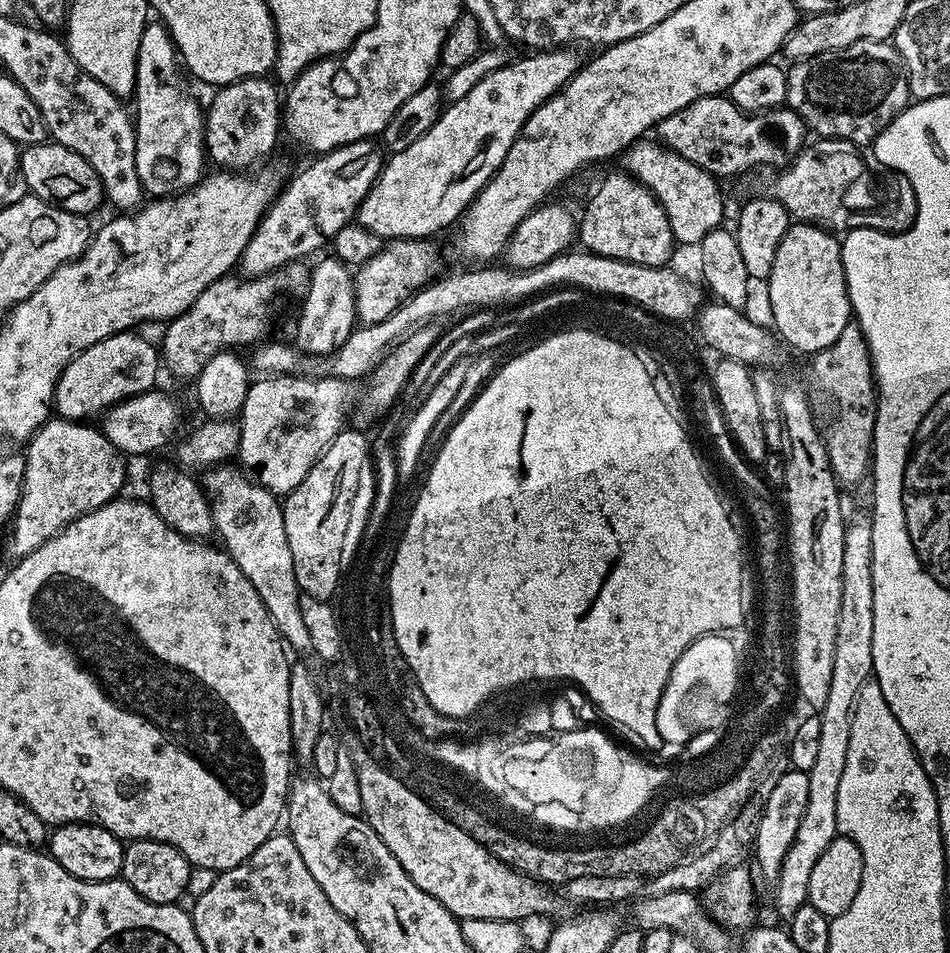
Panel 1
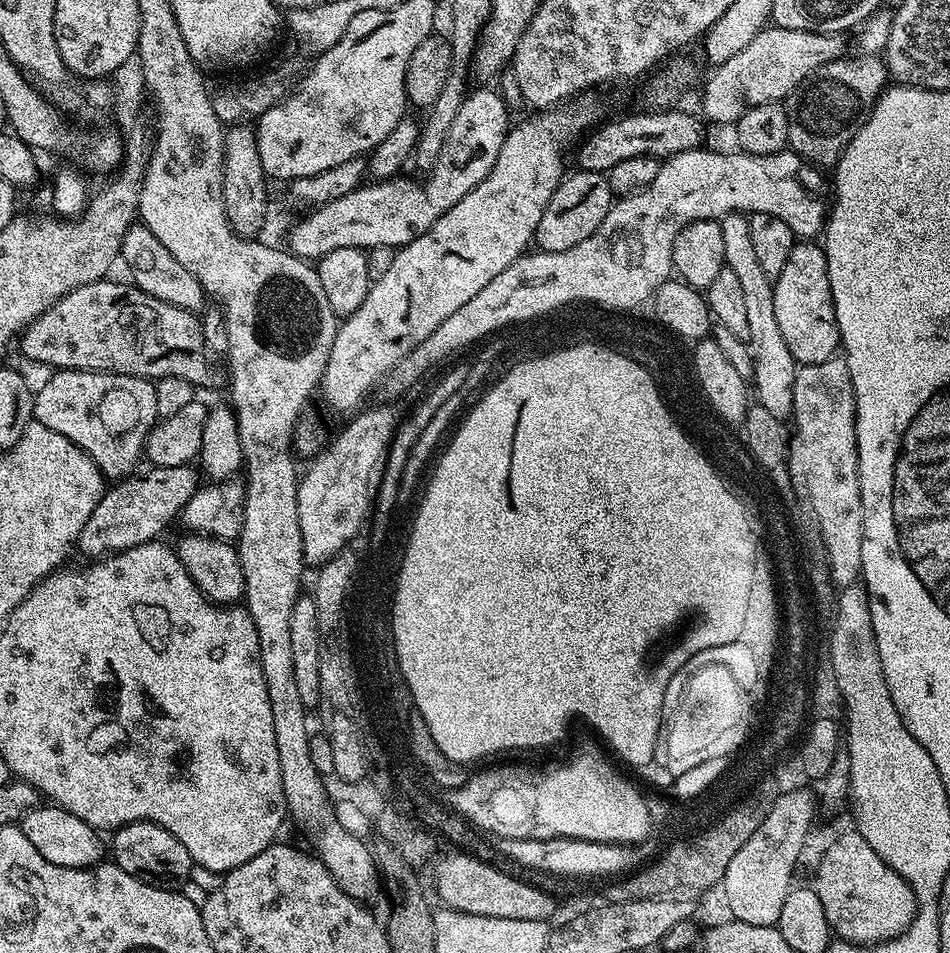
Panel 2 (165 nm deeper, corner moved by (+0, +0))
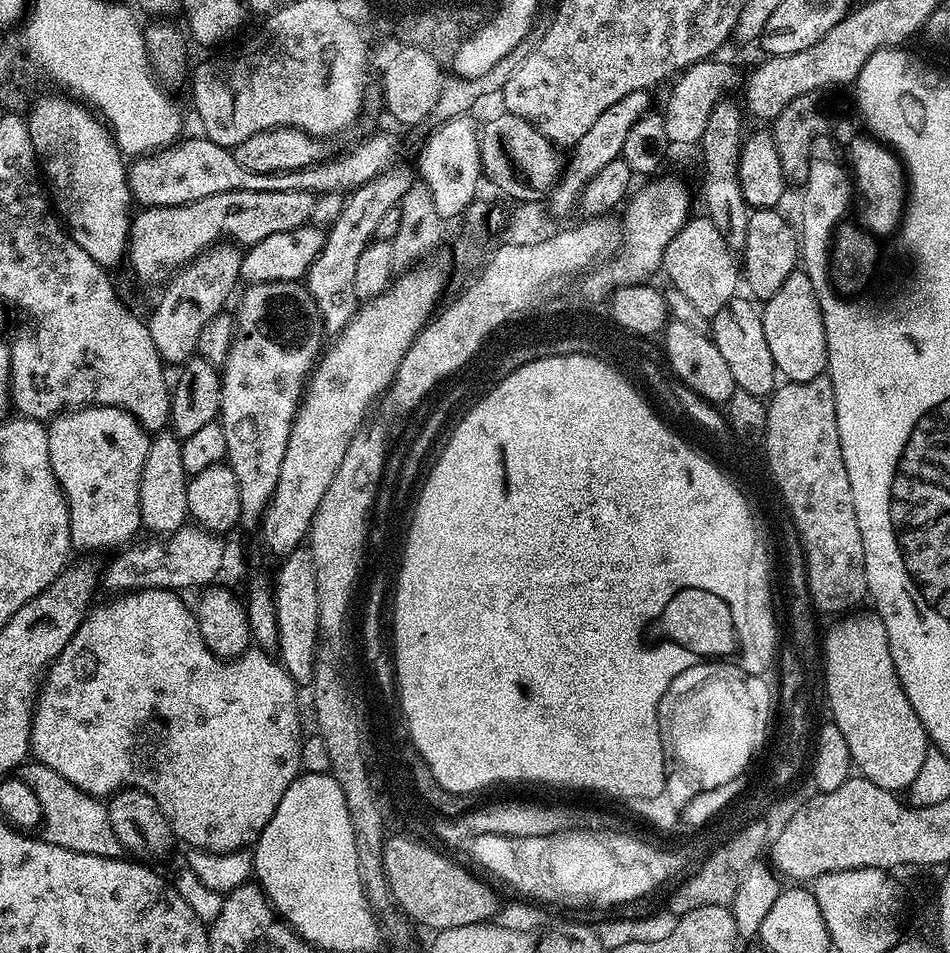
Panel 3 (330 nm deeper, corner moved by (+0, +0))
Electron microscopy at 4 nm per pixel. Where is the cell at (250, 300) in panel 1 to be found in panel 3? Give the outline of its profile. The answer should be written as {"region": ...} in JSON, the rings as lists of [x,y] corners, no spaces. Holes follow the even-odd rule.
{"region":[[[165,430],[162,432],[157,432],[151,437],[150,443],[148,445],[148,453],[146,454],[146,462],[142,466],[142,482],[140,483],[140,523],[145,529],[149,528],[149,533],[155,534],[160,538],[167,538],[172,535],[172,533],[178,531],[179,528],[185,527],[186,521],[189,519],[188,515],[188,481],[190,477],[188,472],[184,468],[184,459],[182,458],[182,444],[179,439],[171,431]]]}

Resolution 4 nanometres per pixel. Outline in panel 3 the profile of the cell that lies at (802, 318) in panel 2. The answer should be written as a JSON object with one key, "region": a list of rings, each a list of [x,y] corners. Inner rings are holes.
{"region":[[[792,272],[790,278],[782,282],[778,294],[763,301],[760,317],[762,330],[766,330],[766,343],[774,357],[774,366],[785,381],[810,382],[810,378],[825,375],[828,367],[826,326],[822,322],[822,310],[814,282],[810,282],[807,272]]]}

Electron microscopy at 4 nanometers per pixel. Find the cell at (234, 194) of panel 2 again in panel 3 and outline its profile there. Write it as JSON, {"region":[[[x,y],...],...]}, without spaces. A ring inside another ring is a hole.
{"region":[[[217,242],[167,281],[168,289],[161,294],[152,317],[146,320],[150,338],[165,365],[180,366],[193,358],[202,330],[206,330],[209,322],[227,309],[224,307],[232,291],[236,284],[241,283],[240,267],[244,259],[245,253],[235,243]]]}

